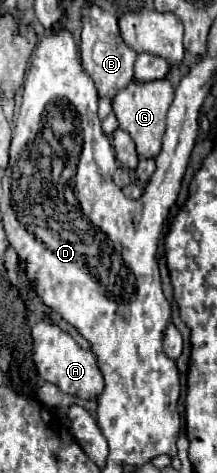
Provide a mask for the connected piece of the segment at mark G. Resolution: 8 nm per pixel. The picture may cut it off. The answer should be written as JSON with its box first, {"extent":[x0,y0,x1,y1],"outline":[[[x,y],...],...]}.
{"extent":[112,78,174,158],"outline":[[[166,78],[152,82],[132,80],[124,90],[112,98],[112,108],[118,118],[118,128],[128,132],[136,144],[140,158],[154,158],[162,148],[162,136],[166,132],[166,112],[174,100],[174,88]]]}

